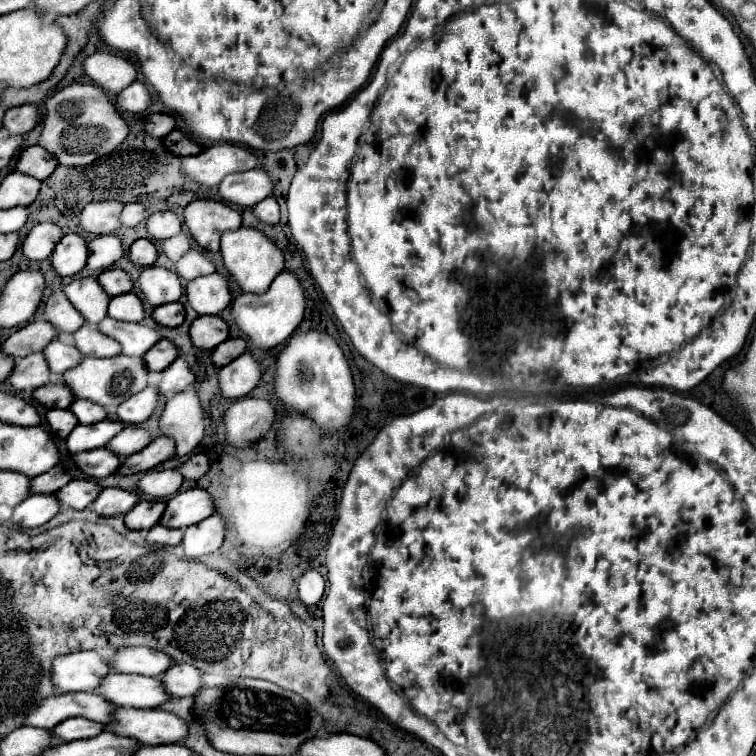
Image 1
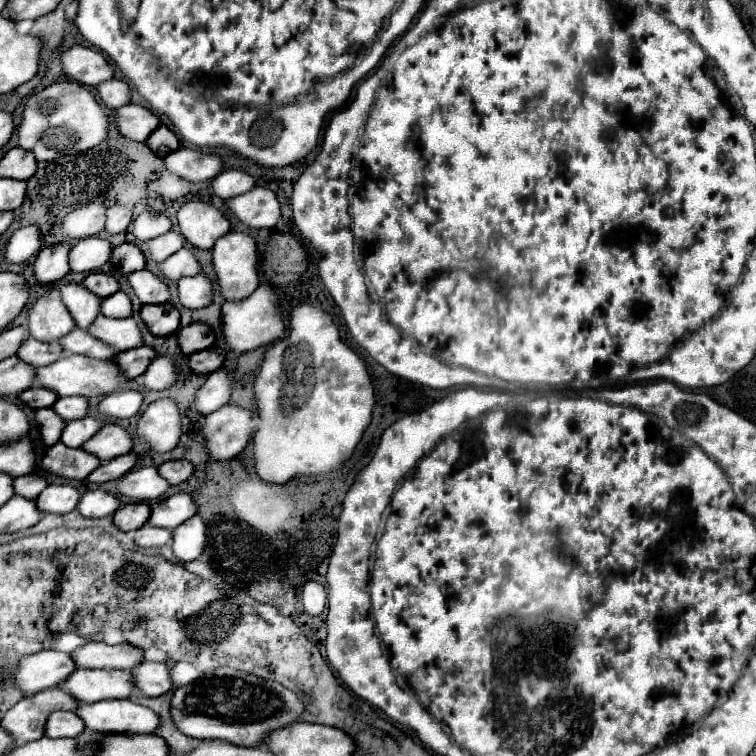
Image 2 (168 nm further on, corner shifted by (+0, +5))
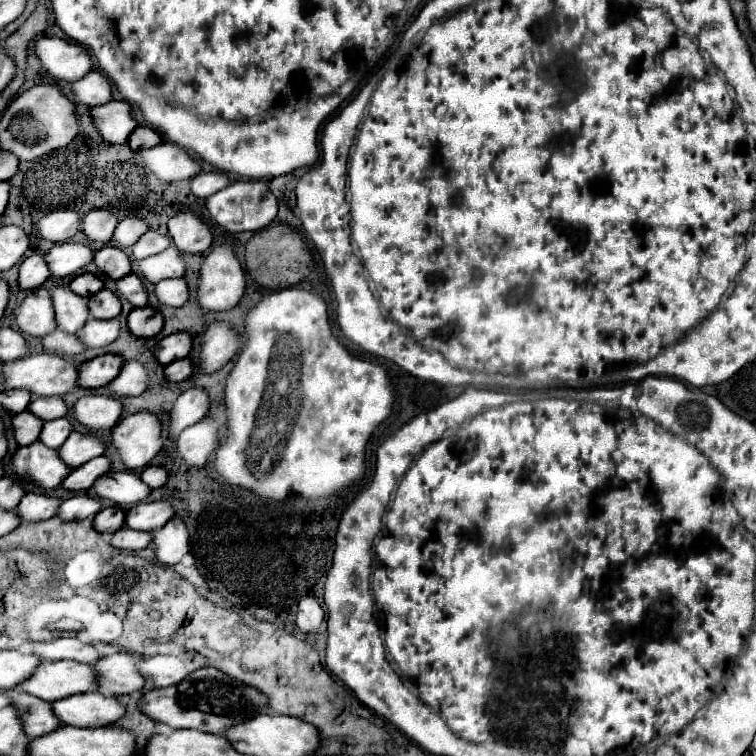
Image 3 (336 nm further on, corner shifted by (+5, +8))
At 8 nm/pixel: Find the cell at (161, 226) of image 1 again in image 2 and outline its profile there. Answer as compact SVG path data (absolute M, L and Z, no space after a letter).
M144 212L134 220L134 236L140 242L152 240L164 232L168 232L172 228L170 218L166 218L164 214L156 214L156 212Z

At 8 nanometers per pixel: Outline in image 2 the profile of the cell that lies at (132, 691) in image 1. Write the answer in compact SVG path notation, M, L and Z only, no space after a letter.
M76 670L60 684L80 702L98 702L105 699L126 699L134 694L136 686L132 674L126 670Z

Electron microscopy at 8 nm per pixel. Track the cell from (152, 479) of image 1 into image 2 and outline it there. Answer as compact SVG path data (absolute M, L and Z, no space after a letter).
M142 466L138 470L128 472L118 484L118 492L124 496L130 496L138 502L150 502L164 496L170 488L170 484L158 474L156 466Z

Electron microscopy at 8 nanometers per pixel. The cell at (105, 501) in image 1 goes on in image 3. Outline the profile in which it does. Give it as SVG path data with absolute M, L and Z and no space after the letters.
M75 495L71 499L65 499L59 505L59 519L63 521L81 521L87 517L95 517L95 513L101 511L101 503L95 497L89 495Z

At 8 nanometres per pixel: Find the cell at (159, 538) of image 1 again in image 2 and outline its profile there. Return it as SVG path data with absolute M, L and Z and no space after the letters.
M144 524L142 528L138 528L138 530L134 532L134 540L136 540L136 544L142 546L142 548L164 546L164 544L168 544L168 542L172 540L172 530Z

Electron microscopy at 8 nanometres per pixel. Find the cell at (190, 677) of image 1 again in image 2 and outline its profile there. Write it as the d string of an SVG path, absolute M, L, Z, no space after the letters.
M142 662L132 670L136 688L144 696L162 696L174 688L170 668L162 662Z

